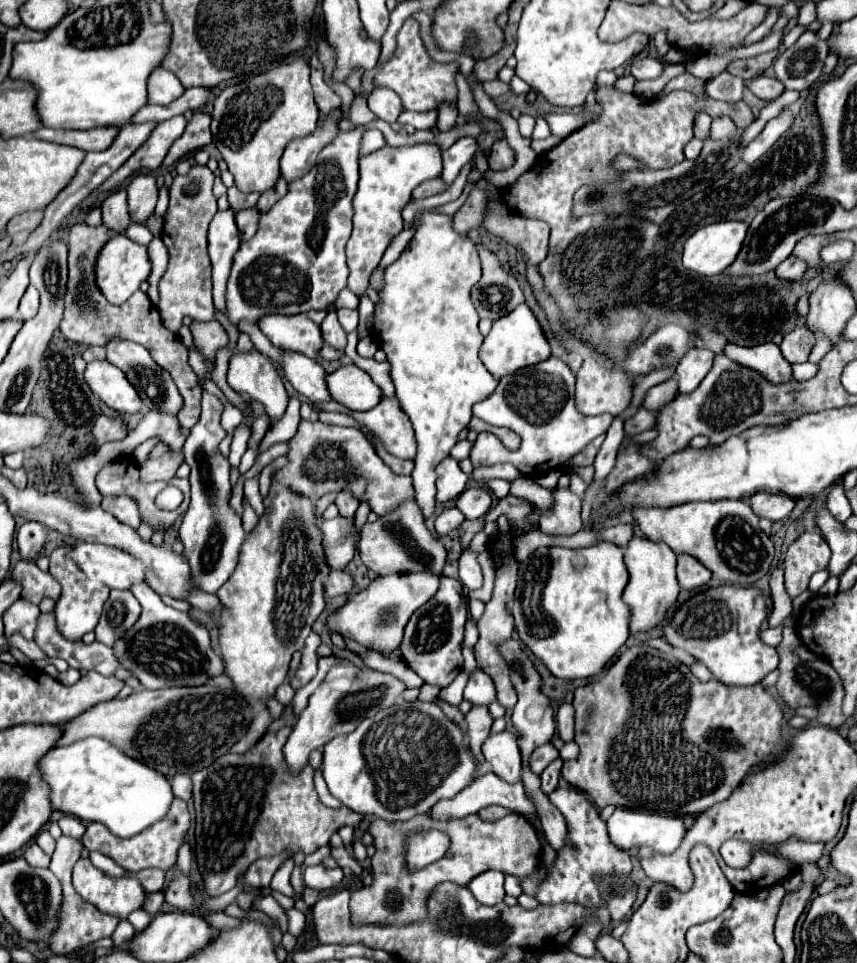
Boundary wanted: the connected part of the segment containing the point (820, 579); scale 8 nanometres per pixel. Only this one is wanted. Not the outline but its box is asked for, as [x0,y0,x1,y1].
[809,569,829,597]

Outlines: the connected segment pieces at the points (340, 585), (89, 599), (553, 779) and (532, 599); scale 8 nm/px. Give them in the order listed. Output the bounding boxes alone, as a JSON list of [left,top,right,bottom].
[[323,571,353,597],[49,547,109,641],[541,757,563,795],[515,541,631,681]]

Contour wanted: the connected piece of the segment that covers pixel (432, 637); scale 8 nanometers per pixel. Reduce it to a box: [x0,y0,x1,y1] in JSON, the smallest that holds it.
[399,577,467,687]

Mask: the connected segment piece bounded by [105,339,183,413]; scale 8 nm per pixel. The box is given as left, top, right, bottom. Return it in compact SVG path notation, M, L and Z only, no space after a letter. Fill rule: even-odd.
M111 339L107 345L105 345L105 351L107 351L107 361L113 363L115 367L119 367L125 377L129 379L129 383L137 389L139 397L143 399L143 403L153 409L153 411L161 411L161 413L179 413L181 409L181 393L177 389L177 385L173 383L171 375L161 369L149 355L149 351L139 345L139 343L133 343L133 341L125 341L125 339Z

